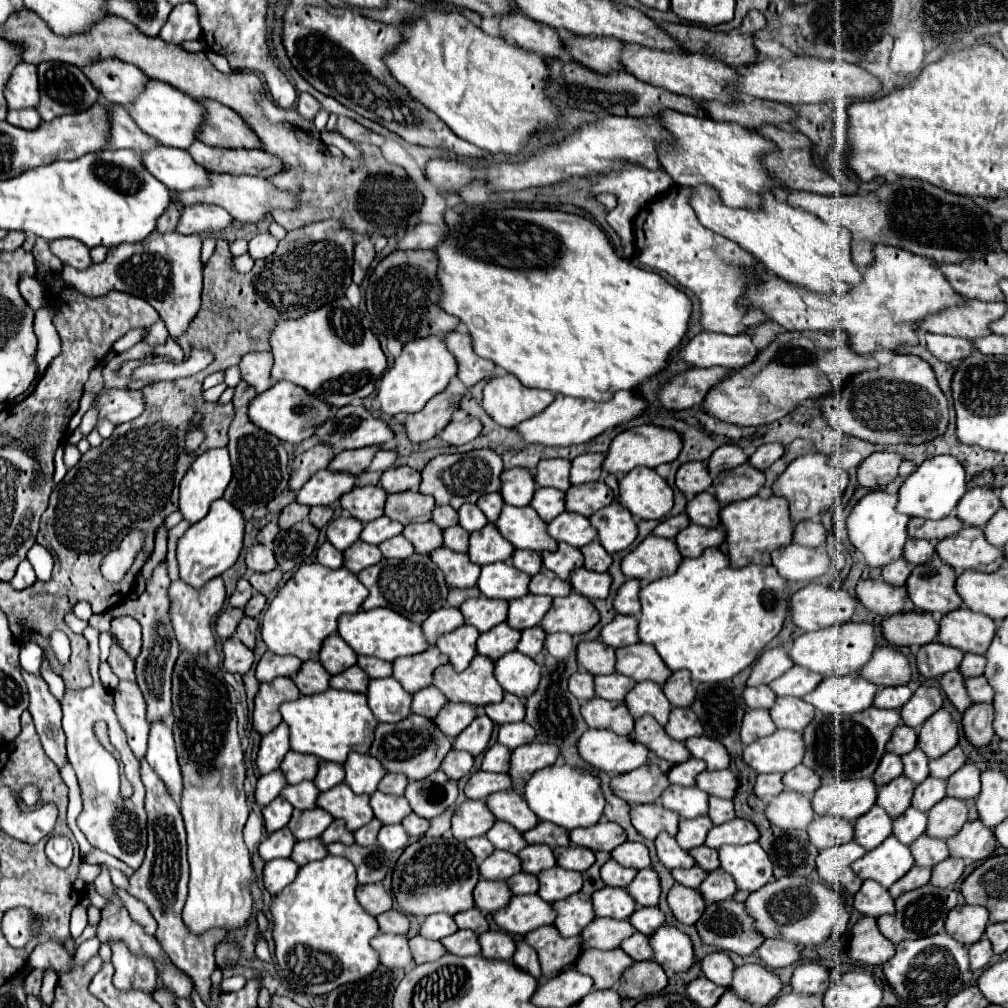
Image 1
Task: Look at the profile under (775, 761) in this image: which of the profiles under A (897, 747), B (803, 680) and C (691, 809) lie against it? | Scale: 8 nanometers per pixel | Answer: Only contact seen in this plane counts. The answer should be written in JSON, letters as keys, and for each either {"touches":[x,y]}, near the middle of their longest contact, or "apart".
{"A":"apart","B":"apart","C":"apart"}

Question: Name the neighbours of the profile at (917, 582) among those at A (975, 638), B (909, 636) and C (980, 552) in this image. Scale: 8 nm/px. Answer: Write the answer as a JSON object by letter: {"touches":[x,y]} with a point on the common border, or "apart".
{"A":{"touches":[949,611]},"B":{"touches":[927,612]},"C":{"touches":[946,563]}}

